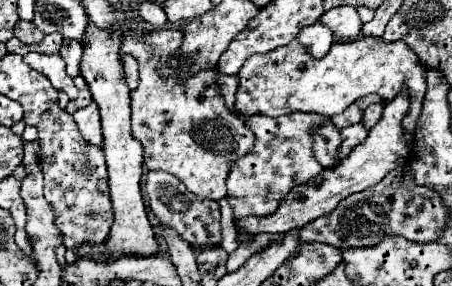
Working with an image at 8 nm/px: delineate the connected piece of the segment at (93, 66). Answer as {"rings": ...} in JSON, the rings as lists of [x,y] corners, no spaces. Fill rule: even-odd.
{"rings":[[[88,23],[84,35],[84,55],[80,61],[80,75],[86,79],[92,99],[100,107],[102,115],[102,131],[104,131],[104,155],[108,163],[110,175],[110,197],[114,205],[114,225],[108,239],[108,249],[112,259],[122,255],[140,255],[148,257],[158,251],[158,243],[154,239],[152,225],[146,215],[146,207],[140,195],[140,177],[142,177],[142,145],[132,137],[130,127],[130,89],[124,81],[122,55],[120,55],[120,33],[118,29],[106,31]]]}

